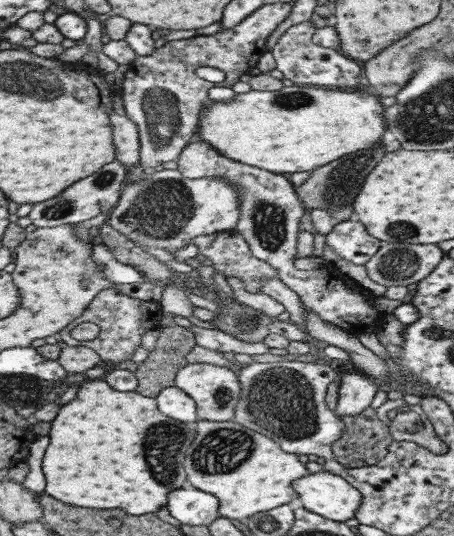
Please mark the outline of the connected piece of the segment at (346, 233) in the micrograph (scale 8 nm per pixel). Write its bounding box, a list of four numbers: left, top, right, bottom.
[325,219,383,265]

